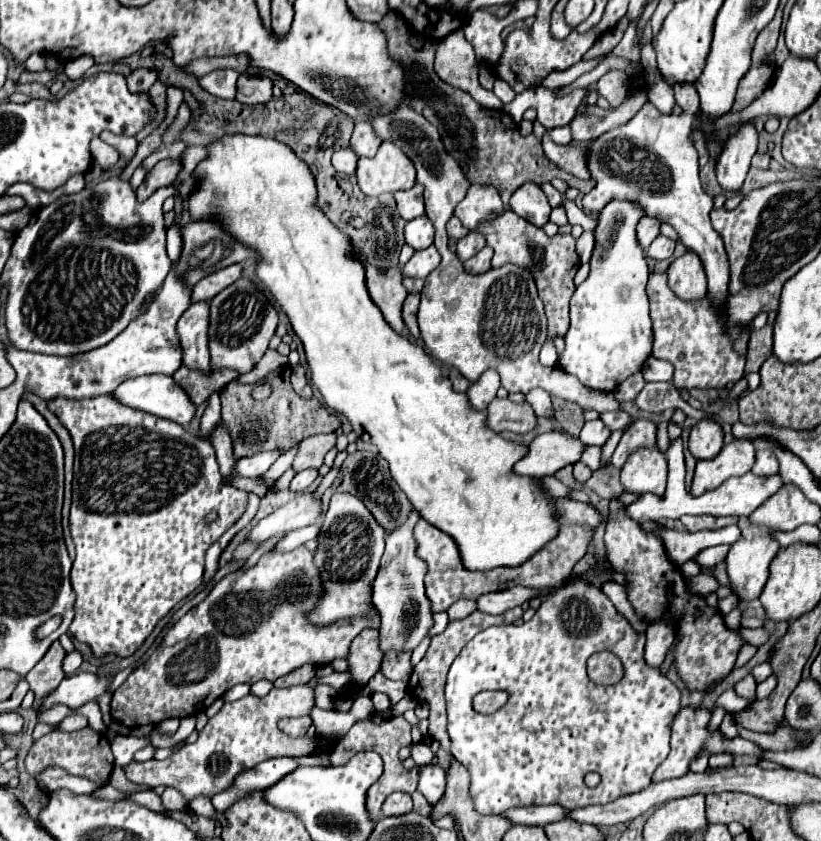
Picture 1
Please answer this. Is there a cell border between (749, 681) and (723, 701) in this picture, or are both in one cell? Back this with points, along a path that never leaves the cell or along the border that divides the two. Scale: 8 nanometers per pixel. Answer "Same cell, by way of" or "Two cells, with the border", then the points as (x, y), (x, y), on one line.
Two cells, with the border (733, 688), (740, 697), (748, 699), (748, 701), (750, 701), (750, 705)

